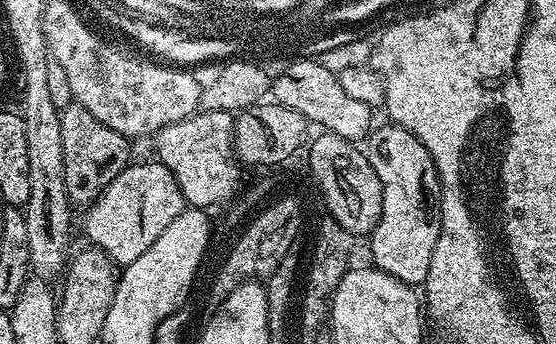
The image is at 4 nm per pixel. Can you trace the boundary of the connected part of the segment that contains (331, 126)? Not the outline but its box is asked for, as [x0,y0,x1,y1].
[272,63,372,142]

